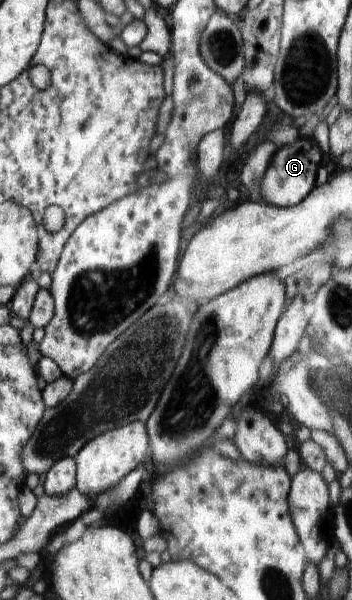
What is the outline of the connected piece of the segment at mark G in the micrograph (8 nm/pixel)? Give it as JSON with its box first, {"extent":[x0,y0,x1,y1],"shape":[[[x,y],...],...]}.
{"extent":[258,136,321,207],"shape":[[[299,136],[291,145],[277,148],[272,163],[261,179],[258,192],[262,201],[276,207],[292,207],[299,204],[313,190],[313,182],[315,182],[315,174],[317,174],[319,164],[321,164],[321,150],[319,150],[314,138]]]}

